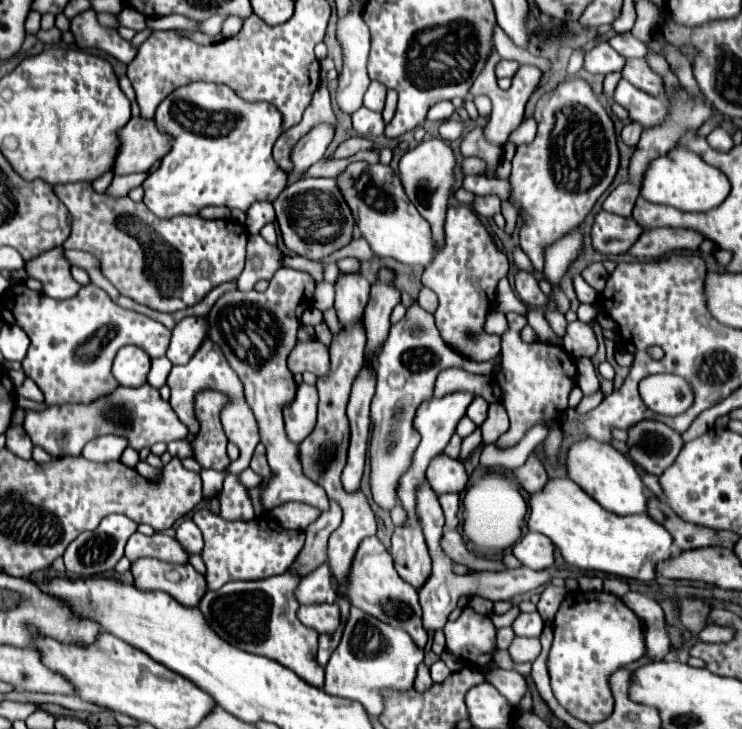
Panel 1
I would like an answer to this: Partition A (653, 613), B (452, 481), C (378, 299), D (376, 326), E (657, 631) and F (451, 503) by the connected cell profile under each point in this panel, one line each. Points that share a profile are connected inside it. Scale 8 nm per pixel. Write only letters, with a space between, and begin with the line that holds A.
A E
B
C D
F

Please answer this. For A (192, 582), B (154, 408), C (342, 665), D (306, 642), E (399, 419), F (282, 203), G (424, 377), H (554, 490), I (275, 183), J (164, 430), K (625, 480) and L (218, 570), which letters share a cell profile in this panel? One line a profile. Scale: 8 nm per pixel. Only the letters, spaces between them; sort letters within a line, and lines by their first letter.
A
B J
C
D
E G
F
H
I
K
L

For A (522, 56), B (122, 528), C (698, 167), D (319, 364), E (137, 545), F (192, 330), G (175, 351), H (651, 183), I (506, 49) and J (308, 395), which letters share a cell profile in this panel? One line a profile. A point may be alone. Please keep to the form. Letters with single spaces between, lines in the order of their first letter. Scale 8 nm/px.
A I
B
C H
D
E
F G
J

